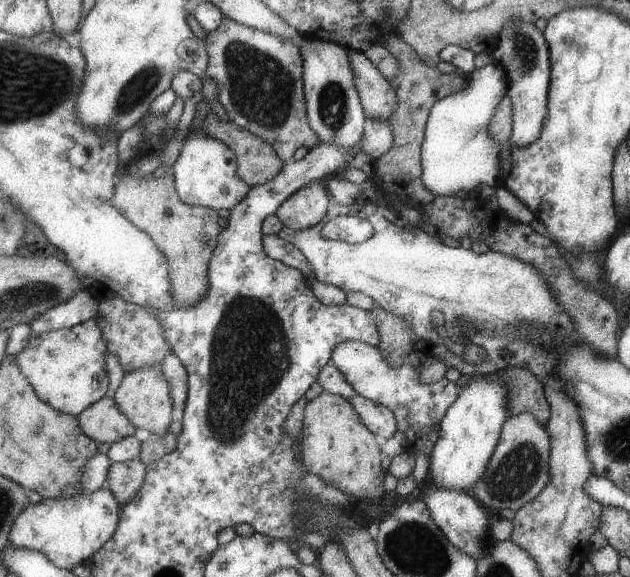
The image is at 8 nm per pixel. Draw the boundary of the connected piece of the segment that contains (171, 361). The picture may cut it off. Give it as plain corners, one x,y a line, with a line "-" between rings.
172,353
160,362
160,370
169,380
170,395
173,396
173,418
181,421
187,398
187,373
180,360

